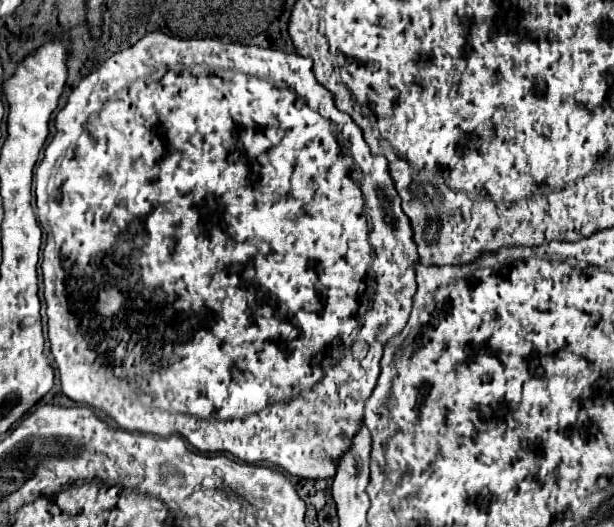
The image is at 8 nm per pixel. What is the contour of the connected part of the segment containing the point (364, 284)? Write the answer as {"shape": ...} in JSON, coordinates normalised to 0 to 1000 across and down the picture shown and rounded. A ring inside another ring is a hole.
{"shape":[[[246,61],[246,65],[236,65],[226,80],[220,80],[220,87],[184,102],[155,137],[142,140],[129,156],[129,163],[119,171],[119,178],[112,182],[109,201],[103,209],[96,209],[96,216],[90,224],[90,243],[93,243],[93,254],[86,258],[86,269],[80,269],[80,277],[73,281],[73,300],[64,311],[60,330],[57,330],[57,372],[60,372],[64,402],[70,402],[70,383],[73,383],[73,391],[77,391],[77,406],[73,406],[77,410],[77,429],[83,433],[83,440],[80,440],[83,455],[73,467],[77,482],[70,482],[67,512],[70,512],[70,543],[73,543],[70,562],[73,562],[73,573],[77,573],[77,603],[80,603],[80,611],[77,611],[80,653],[83,653],[86,683],[90,683],[90,691],[96,698],[103,748],[109,748],[119,763],[148,770],[148,774],[174,786],[194,812],[210,816],[210,820],[236,820],[236,824],[252,824],[252,827],[295,824],[314,850],[321,850],[327,858],[373,858],[376,865],[396,873],[399,880],[438,880],[438,884],[448,884],[448,888],[458,888],[458,892],[471,896],[474,903],[503,907],[503,911],[542,907],[549,899],[549,884],[552,884],[555,865],[572,850],[575,827],[591,808],[591,767],[604,751],[607,736],[614,732],[614,717],[617,717],[617,706],[621,706],[621,691],[617,687],[621,687],[621,676],[624,676],[624,657],[643,634],[650,634],[660,622],[663,607],[666,607],[669,581],[673,581],[673,562],[676,562],[676,550],[679,550],[676,501],[679,501],[682,486],[679,486],[679,463],[673,459],[669,421],[666,421],[663,406],[653,395],[653,376],[650,376],[643,345],[640,345],[640,338],[634,330],[634,307],[624,296],[604,292],[598,269],[591,269],[588,243],[562,213],[546,205],[542,178],[533,167],[526,167],[516,156],[513,140],[510,140],[510,114],[507,110],[493,110],[487,102],[467,102],[467,99],[458,99],[458,95],[445,95],[445,91],[396,87],[396,83],[379,83],[379,80],[363,83],[353,72],[331,72],[331,76],[311,72],[311,76],[301,76],[301,72],[272,68],[265,61]],[[562,269],[572,269],[572,281],[575,281],[572,288],[565,285]],[[344,368],[353,376],[353,383],[347,383],[344,395],[340,395],[337,391],[337,372],[344,372]],[[604,463],[611,463],[611,524],[607,524],[607,467]],[[585,649],[598,653],[598,672],[588,683],[578,683],[578,676],[585,676]],[[546,660],[565,660],[562,679],[559,683],[549,683],[549,679],[529,679],[526,683],[526,676],[533,676],[533,668],[546,668]]]}

